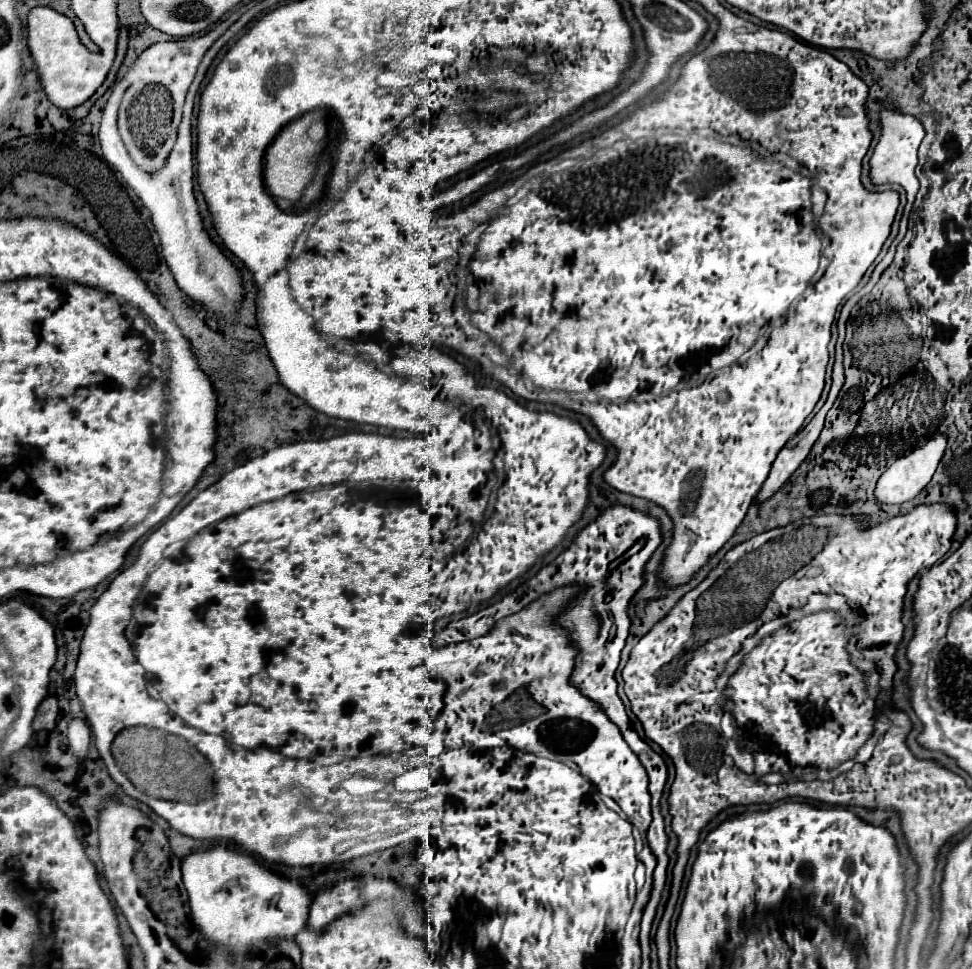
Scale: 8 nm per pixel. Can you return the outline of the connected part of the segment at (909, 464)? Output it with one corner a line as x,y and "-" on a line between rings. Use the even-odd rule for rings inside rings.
936,432
926,440
920,440
912,450
904,452
900,458
894,460
894,464
890,464
886,468
886,472
880,476
878,484
876,484
876,498
878,502
888,502
888,504
902,504
906,500
912,500
934,476
938,462
944,458
948,446
948,434
944,432

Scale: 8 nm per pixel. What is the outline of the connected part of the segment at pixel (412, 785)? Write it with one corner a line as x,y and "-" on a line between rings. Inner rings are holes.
330,346
330,354
334,354
334,358
330,358
330,366
328,366
328,378
326,380
322,380
322,382
334,382
334,406
326,406
326,410
322,410
324,414
328,414
330,416
330,410
334,410
334,418
342,418
342,420
354,420
354,422
362,422
362,424
374,424
374,426
386,426
386,428
392,428
392,430
408,430
408,432
418,432
418,434
426,434
426,432
430,432
430,428
434,428
434,426
430,426
430,416
436,416
436,418
450,418
450,424
462,424
462,426
466,426
466,434
462,434
462,442
458,442
458,449
454,450
454,454
450,454
450,476
448,476
448,494
446,494
446,478
444,478
444,488
442,490
438,490
438,494
430,494
430,498
434,498
434,502
422,502
422,500
418,500
418,502
400,502
400,504
394,504
394,506
382,506
382,504
376,504
376,502
370,502
370,500
362,500
362,498
358,498
354,492
350,492
350,490
346,490
344,486
332,486
332,484
340,484
340,482
348,482
348,480
352,480
352,482
366,482
366,480
422,480
422,476
424,478
428,478
428,470
424,468
424,470
420,470
420,472
416,472
416,453
425,453
426,450
426,440
424,438
430,438
430,442
438,442
438,450
439,450
439,444
441,444
441,433
432,431
426,435
423,436
414,436
411,438
398,438
398,437
392,437
392,436
380,436
380,434
360,434
360,432
354,432
354,434
344,434
344,436
336,436
336,438
330,438
330,440
320,440
320,442
298,442
298,444
290,444
290,446
282,446
282,448
276,448
276,450
270,450
268,454
264,454
264,456
260,456
260,458
254,458
254,460
250,460
250,462
246,462
244,466
238,466
238,468
234,468
232,472
228,472
226,476
222,476
216,484
212,484
210,488
206,488
204,492
200,492
184,510
180,510
174,518
170,518
170,520
166,520
158,530
154,530
152,534
150,534
150,538
142,544
142,548
140,548
140,556
138,556
138,560
128,568
128,570
124,570
122,574
118,574
114,580
112,580
112,584
110,584
110,588
98,598
98,602
94,604
94,608
90,610
90,624
88,624
88,628
86,628
86,632
84,632
84,638
82,638
82,646
80,646
80,656
78,656
78,666
76,666
76,672
74,672
74,684
76,684
76,694
78,694
78,700
80,700
80,704
82,704
82,712
86,714
86,720
90,722
88,726
92,728
92,734
94,734
94,738
98,738
98,742
96,742
96,746
98,746
98,752
100,752
100,756
102,756
102,760
104,760
104,764
108,766
108,772
110,772
110,776
112,778
126,778
126,782
130,782
128,780
128,776
118,768
118,764
116,764
116,760
114,760
114,756
112,756
112,752
110,752
110,746
112,746
112,742
114,742
114,738
116,738
116,734
120,732
120,730
124,730
124,728
130,728
130,726
148,726
148,728
158,728
158,730
164,730
164,732
168,732
168,734
176,734
176,736
182,736
182,738
186,738
190,744
194,744
196,748
198,748
198,752
200,754
204,754
206,758
208,758
208,762
212,764
212,770
214,770
214,774
212,774
212,784
214,784
214,790
212,790
212,796
210,798
206,798
206,800
202,800
202,802
198,802
198,804
186,804
186,802
174,802
174,800
160,800
160,798
150,798
150,796
146,796
146,804
158,814
158,816
162,816
164,820
168,820
170,822
170,826
174,828
174,830
178,830
178,832
182,832
182,834
186,834
186,836
192,836
192,838
198,838
198,840
214,840
214,838
226,838
226,840
232,840
232,842
236,842
236,844
240,844
240,846
244,846
246,850
250,850
250,852
256,852
256,854
260,854
262,858
264,858
265,862
278,862
278,864
288,864
288,866
312,866
312,864
332,864
332,862
344,862
344,860
352,860
352,858
358,858
358,856
364,856
364,854
372,854
372,852
376,852
376,850
386,850
386,848
392,848
392,846
398,846
398,844
404,844
404,842
410,842
410,840
414,840
414,838
424,838
426,834
428,834
428,824
432,824
432,816
434,816
434,810
432,810
432,800
430,800
430,794
426,792
428,790
428,786
430,786
430,782
432,782
432,762
426,762
428,758
432,758
434,754
430,754
430,752
422,752
420,756
404,756
404,754
398,754
398,756
388,756
388,764
392,766
392,774
388,774
388,768
386,768
386,772
382,772
380,768
382,768
382,764
378,762
380,758
376,758
374,754
392,754
392,752
402,752
402,750
408,750
408,748
412,748
413,746
428,746
428,740
430,740
430,728
432,728
432,722
436,720
436,716
440,714
440,710
442,710
442,706
444,706
444,692
446,692
446,682
444,680
440,680
440,678
434,678
434,680
430,680
428,676
426,676
426,668
424,668
424,656
420,656
420,650
418,650
418,642
414,642
418,636
420,636
420,630
432,630
432,628
435,626
436,622
439,619
442,619
443,617
449,617
450,614
460,614
460,612
464,612
464,610
468,610
471,605
473,604
485,604
486,600
490,600
490,598
494,598
504,586
508,586
512,580
516,580
520,574
524,574
524,572
528,572
540,558
544,558
550,550
554,550
556,548
556,544
560,542
560,538
564,536
564,532
580,518
580,514
582,514
582,510
584,510
584,506
586,506
586,502
588,502
588,476
590,476
590,472
596,468
596,466
600,466
602,464
602,460
604,460
604,446
602,446
601,443
598,443
596,441
590,440
588,436
586,436
586,432
582,430
582,426
578,424
578,422
574,422
574,420
570,420
570,418
560,418
560,416
554,416
554,414
550,414
550,412
535,412
531,411
524,406
520,406
520,404
516,400
512,400
512,398
508,398
504,392
498,392
498,390
492,390
492,387
487,386
486,384
481,385
478,383
477,380
474,380
472,376
468,373
469,371
465,366
462,366
462,364
458,364
454,358
450,358
450,356
446,356
444,352
440,352
440,350
436,350
436,348
432,348
432,346
426,346
426,348
422,348
422,350
416,350
414,354
410,352
410,354
406,354
406,374
400,374
398,376
398,372
394,374
394,372
386,372
386,370
382,370
380,368
380,372
376,370
376,366
372,364
372,362
368,362
368,360
364,360
362,356
348,356
348,354
344,354
344,352
338,352
336,348
332,348
-
440,388
443,388
443,392
447,394
447,396
440,396
-
566,422
570,422
570,426
574,426
574,430
570,430
570,434
566,436
-
492,438
498,438
498,452
502,454
502,458
504,458
504,482
500,484
500,488
498,488
498,500
496,500
496,506
494,506
494,512
490,514
490,520
482,520
484,518
484,508
486,508
486,500
484,498
478,498
478,494
474,494
474,490
478,490
478,478
484,478
484,476
480,476
482,472
486,474
486,470
490,470
490,458
494,458
494,444
492,444
-
542,474
548,474
548,490
546,492
538,492
538,482
536,482
536,486
534,486
534,478
538,478
538,476
542,476
-
438,498
454,498
454,506
438,506
-
442,510
446,510
446,514
450,514
450,510
454,510
454,524
448,524
448,522
442,522
442,518
438,518
438,514
442,514
-
442,526
446,526
446,530
450,530
450,526
460,526
460,532
456,532
456,534
446,534
446,530
442,530
-
186,538
190,538
186,544
184,544
184,548
180,550
180,552
176,552
172,558
164,558
162,562
160,562
160,558
162,558
162,554
164,554
164,550
170,546
170,544
174,544
174,542
180,542
180,540
186,540
-
160,562
160,566
148,576
148,572
156,566
-
424,590
442,590
442,596
438,596
438,598
442,598
442,604
446,606
446,616
442,616
442,618
436,618
432,624
420,624
420,604
421,607
424,605
-
134,604
135,606
138,605
138,620
136,620
136,640
134,640
134,648
136,648
136,656
138,656
138,660
140,660
140,664
144,666
140,666
138,664
138,660
136,660
136,656
134,656
134,652
132,652
132,646
130,646
130,642
128,642
128,638
124,636
124,630
126,630
126,626
128,626
129,621
132,617
132,607
-
144,670
146,670
146,680
150,682
150,684
154,684
154,688
160,692
160,696
162,696
162,700
154,700
148,692
146,692
146,680
144,680
-
370,706
378,706
378,720
374,722
374,726
378,726
378,730
370,730
370,720
374,720
374,718
370,718
-
318,754
342,754
342,756
370,756
370,758
366,758
368,760
368,766
372,766
372,786
366,786
366,798
358,798
358,796
350,796
346,790
320,790
320,780
316,782
316,778
312,780
312,782
306,782
306,780
310,780
308,778
308,774
312,776
314,772
312,772
312,768
308,768
308,762
306,760
310,760
310,758
314,758
314,756
318,756
-
418,800
424,800
424,802
428,802
428,808
430,808
430,812
428,812
428,820
424,820
424,816
426,816
426,812
422,812
420,810
420,804
418,804

